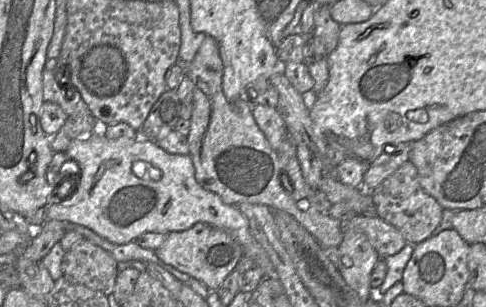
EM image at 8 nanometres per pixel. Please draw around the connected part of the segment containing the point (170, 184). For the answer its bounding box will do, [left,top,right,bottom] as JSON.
[46,129,276,277]

